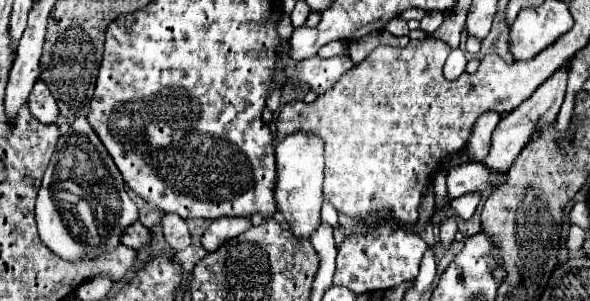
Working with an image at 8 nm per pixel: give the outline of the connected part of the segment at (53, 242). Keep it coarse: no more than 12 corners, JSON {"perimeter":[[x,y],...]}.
{"perimeter":[[54,161],[36,197],[42,243],[68,261],[90,249],[70,233],[50,191]]}

